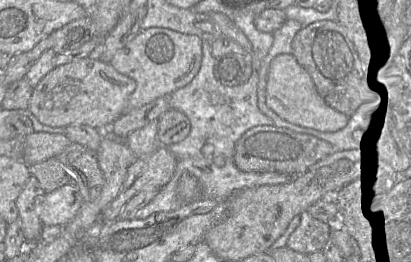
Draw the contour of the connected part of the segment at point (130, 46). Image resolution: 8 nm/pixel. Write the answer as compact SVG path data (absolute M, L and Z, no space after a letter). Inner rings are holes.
M152 27L140 32L118 50L110 64L121 74L136 82L124 113L144 106L160 97L167 97L189 84L197 75L202 62L202 42L197 35L168 28Z

